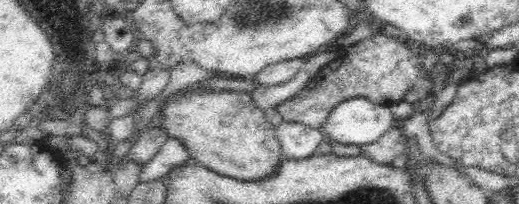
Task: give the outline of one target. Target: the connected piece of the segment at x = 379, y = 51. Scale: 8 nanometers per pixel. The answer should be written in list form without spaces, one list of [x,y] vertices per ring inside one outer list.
[[[381,34],[342,48],[337,59],[322,67],[318,76],[290,100],[277,107],[277,112],[285,121],[300,122],[313,129],[320,129],[331,110],[351,98],[364,97],[378,105],[389,105],[404,99],[416,80],[426,75],[423,58],[391,37]]]

